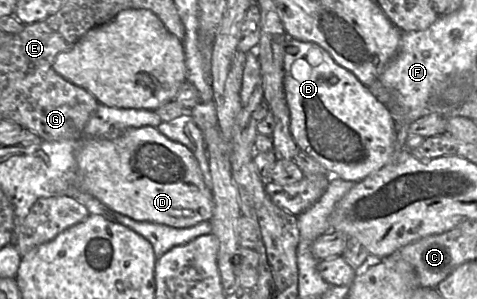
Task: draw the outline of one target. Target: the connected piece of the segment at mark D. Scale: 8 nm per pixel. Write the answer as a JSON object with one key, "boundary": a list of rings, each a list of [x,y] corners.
{"boundary":[[[156,127],[130,128],[111,139],[83,139],[77,154],[75,186],[111,210],[138,222],[150,222],[173,228],[189,228],[210,221],[214,211],[214,196],[205,185],[199,165],[192,152],[174,142]]]}

